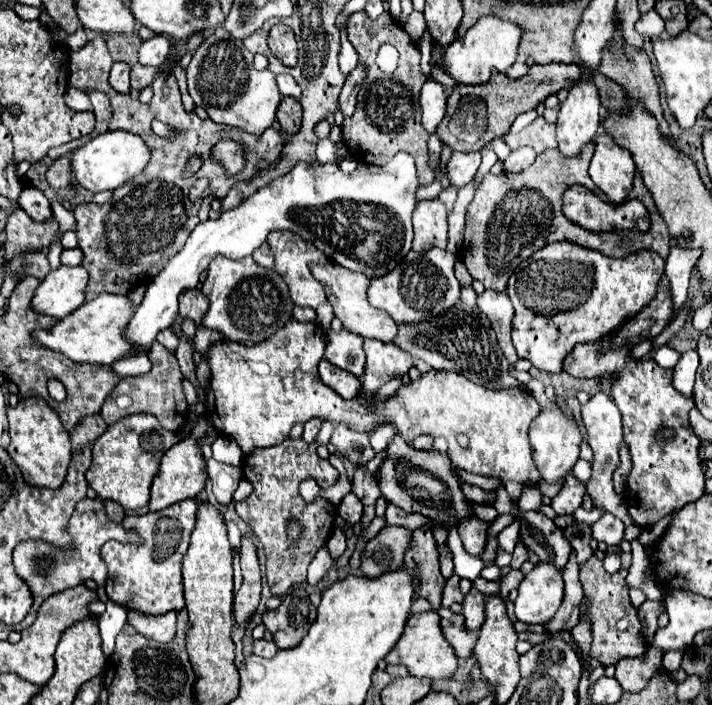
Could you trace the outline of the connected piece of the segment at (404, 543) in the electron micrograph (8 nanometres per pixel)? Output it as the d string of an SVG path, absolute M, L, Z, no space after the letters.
M385 526L369 540L361 558L361 572L367 578L379 578L387 570L403 568L407 548L411 548L411 530L403 526Z

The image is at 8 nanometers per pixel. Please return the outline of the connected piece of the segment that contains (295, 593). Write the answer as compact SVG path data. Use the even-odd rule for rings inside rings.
M291 590L283 596L283 604L275 610L265 610L263 624L273 634L279 650L295 648L307 636L307 628L315 622L315 606L303 590Z

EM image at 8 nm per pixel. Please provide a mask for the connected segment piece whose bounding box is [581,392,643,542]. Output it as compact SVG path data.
M599 392L595 396L591 396L591 400L581 406L581 414L583 414L583 422L585 422L585 428L587 428L587 438L589 438L589 446L593 448L593 454L595 454L595 462L593 462L593 474L591 474L591 480L587 484L587 492L589 496L593 498L593 504L595 508L603 510L603 512L611 512L615 514L617 518L621 518L627 526L627 540L633 542L639 538L639 534L643 532L643 528L639 528L631 516L628 514L627 502L622 494L617 494L613 490L612 476L615 472L615 468L619 466L619 442L623 440L623 428L621 428L621 412L619 408L615 408L615 402Z

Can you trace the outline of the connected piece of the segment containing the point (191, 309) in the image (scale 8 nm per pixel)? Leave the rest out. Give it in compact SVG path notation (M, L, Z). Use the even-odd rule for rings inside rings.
M197 288L187 290L179 298L179 316L193 320L197 326L201 326L201 320L205 316L207 308L209 308L207 296L203 296L201 290L197 290Z

